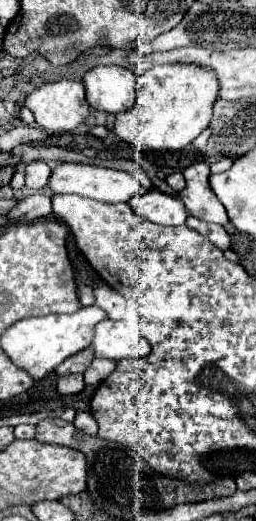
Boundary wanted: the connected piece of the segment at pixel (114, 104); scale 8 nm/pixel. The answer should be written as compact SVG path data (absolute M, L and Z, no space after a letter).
M93 67L85 73L83 85L91 107L103 113L123 113L135 105L135 75L127 67Z

